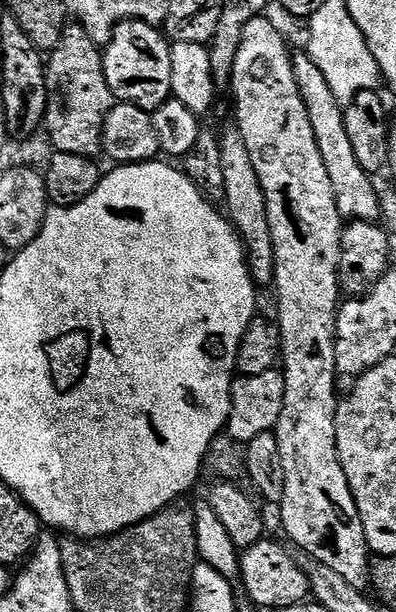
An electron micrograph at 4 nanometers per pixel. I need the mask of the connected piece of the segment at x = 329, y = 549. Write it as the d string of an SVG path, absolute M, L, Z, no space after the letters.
M260 17L249 21L249 25L245 25L245 29L241 33L241 37L238 40L237 48L235 51L235 60L233 58L229 63L229 47L221 47L219 49L219 57L221 57L221 63L217 69L221 69L219 73L219 81L229 81L229 95L235 98L235 119L234 122L239 128L241 137L245 137L245 146L249 148L249 157L253 157L253 165L257 169L257 181L261 181L261 189L265 193L265 205L267 206L267 212L269 213L269 233L273 237L273 253L275 254L275 282L273 284L273 291L279 294L279 316L277 316L277 322L279 325L279 353L281 356L281 370L283 373L283 380L285 381L285 405L281 405L281 417L277 417L277 425L275 426L275 436L277 437L277 449L281 449L281 469L283 470L283 476L285 477L285 489L283 490L283 501L278 504L277 511L279 515L283 518L283 531L304 551L305 554L311 555L310 557L314 562L320 563L321 565L329 565L329 569L334 569L340 577L345 577L345 581L349 581L349 585L363 589L368 586L369 583L369 552L367 550L367 542L365 541L365 529L361 525L361 517L357 513L357 505L353 501L353 493L349 489L349 481L345 481L345 469L341 469L341 461L339 460L339 454L337 453L337 429L335 428L335 410L339 407L340 396L335 395L335 382L337 382L337 376L335 374L335 366L337 365L337 357L335 356L335 322L339 316L339 308L341 306L341 292L339 289L339 254L341 253L341 237L343 236L343 228L345 226L345 220L342 213L339 212L337 207L333 203L329 203L331 199L331 191L329 185L329 172L325 169L325 161L321 161L321 149L317 149L317 137L313 137L313 125L309 125L309 113L305 109L305 101L301 97L301 93L297 89L297 81L295 80L295 74L293 73L293 65L291 64L292 50L287 49L287 43L283 40L283 35L274 27L273 24L267 20L267 17Z

